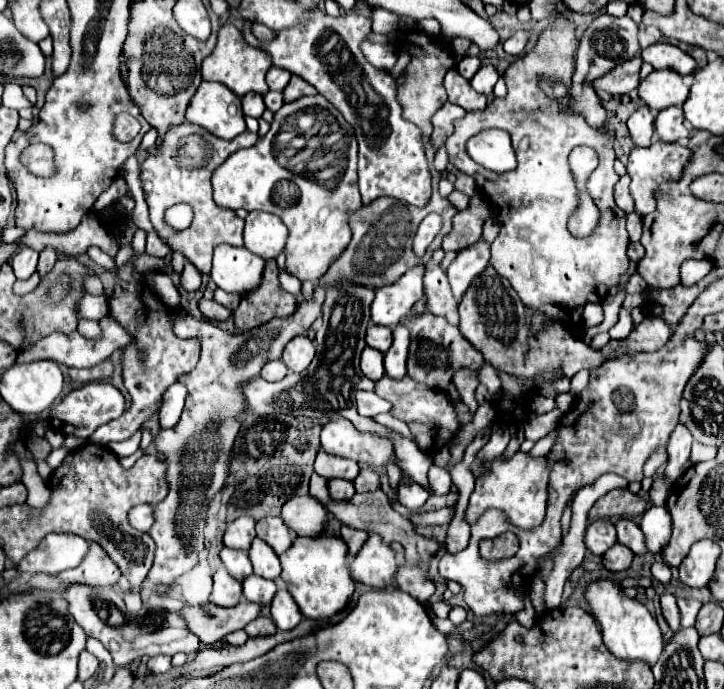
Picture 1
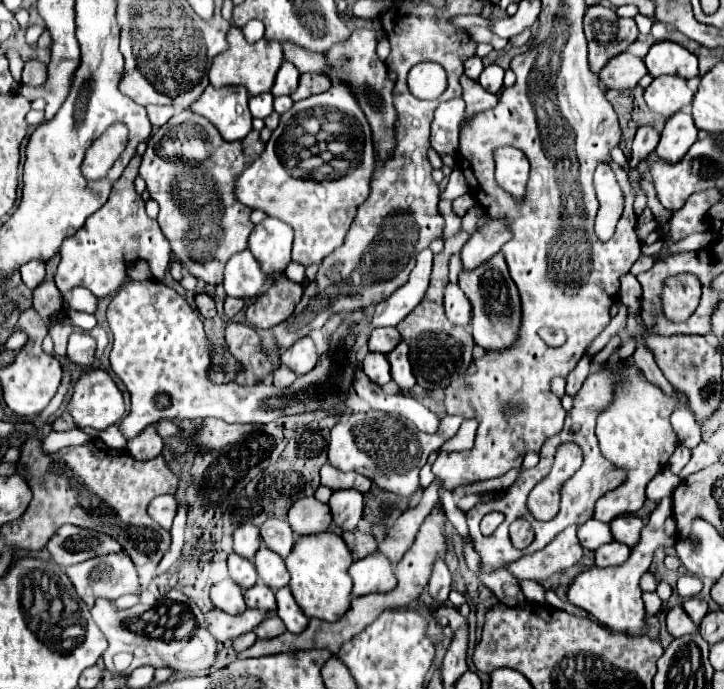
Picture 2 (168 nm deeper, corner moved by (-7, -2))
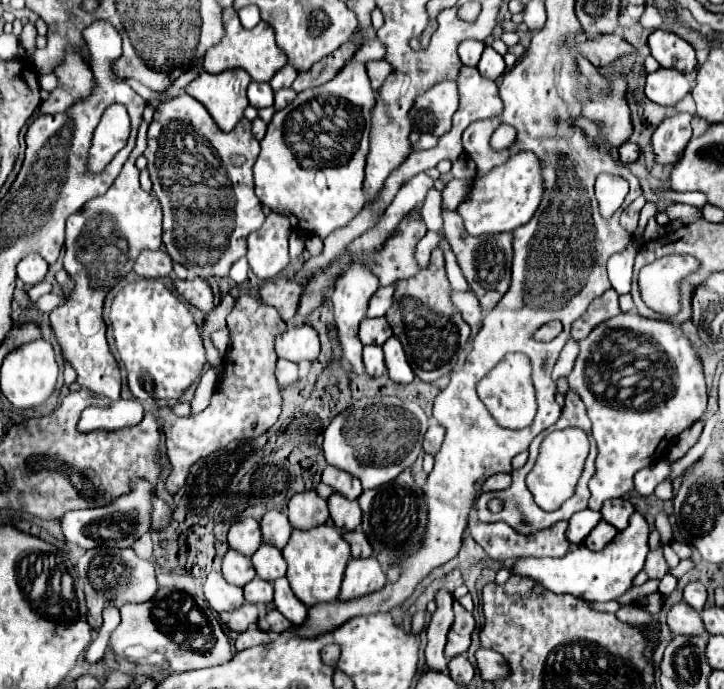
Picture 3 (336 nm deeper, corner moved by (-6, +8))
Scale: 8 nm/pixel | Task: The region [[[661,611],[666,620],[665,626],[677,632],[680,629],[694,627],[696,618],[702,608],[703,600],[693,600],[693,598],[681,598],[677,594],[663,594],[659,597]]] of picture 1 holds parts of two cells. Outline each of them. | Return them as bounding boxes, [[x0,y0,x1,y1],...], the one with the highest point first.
[[659,592,680,632],[676,597,703,629]]

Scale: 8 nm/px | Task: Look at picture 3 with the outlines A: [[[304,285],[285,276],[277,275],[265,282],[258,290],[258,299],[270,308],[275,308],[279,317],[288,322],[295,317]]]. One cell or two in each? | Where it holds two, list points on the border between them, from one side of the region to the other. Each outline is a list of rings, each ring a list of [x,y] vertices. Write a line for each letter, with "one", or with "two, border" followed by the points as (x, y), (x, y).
A: one

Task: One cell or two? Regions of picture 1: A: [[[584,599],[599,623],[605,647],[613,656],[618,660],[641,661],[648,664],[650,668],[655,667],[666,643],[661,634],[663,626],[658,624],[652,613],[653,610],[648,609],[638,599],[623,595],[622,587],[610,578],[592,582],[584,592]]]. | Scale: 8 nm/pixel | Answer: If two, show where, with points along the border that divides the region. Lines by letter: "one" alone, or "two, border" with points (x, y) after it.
A: one

